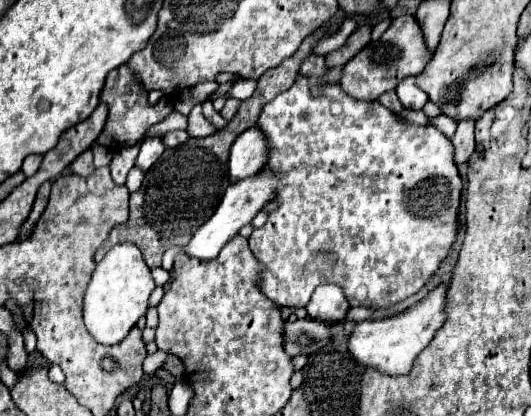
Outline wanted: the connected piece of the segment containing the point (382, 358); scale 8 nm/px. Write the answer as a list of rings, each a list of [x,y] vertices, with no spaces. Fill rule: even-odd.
[[[446,278],[444,286],[440,286],[440,290],[434,290],[432,294],[428,294],[428,298],[424,298],[416,306],[408,308],[404,314],[384,318],[384,320],[358,322],[352,330],[352,334],[348,336],[348,352],[356,360],[356,364],[374,368],[388,376],[408,374],[412,370],[412,364],[414,364],[416,356],[420,354],[420,350],[424,350],[424,346],[428,346],[434,332],[444,322],[444,298],[446,298],[448,282],[450,280]]]

